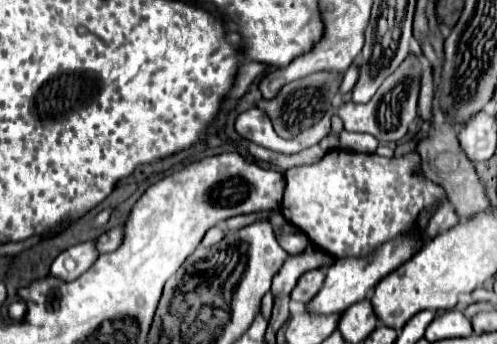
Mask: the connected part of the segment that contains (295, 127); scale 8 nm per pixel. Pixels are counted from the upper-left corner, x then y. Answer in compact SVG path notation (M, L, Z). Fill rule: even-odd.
M319 71L319 73L307 75L303 79L297 79L297 81L283 85L273 99L259 99L255 103L255 107L267 113L277 135L281 135L283 139L291 139L297 133L301 133L303 129L321 121L321 117L333 107L333 99L335 97L339 99L339 85L341 85L341 77L337 73Z

